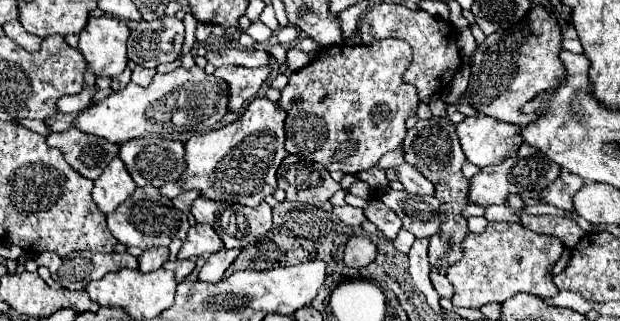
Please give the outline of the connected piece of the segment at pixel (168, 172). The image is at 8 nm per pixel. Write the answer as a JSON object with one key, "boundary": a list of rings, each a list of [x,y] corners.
{"boundary":[[[138,138],[126,144],[120,144],[118,158],[126,164],[126,170],[136,180],[136,186],[162,186],[164,182],[178,182],[184,172],[184,144],[164,138]]]}

